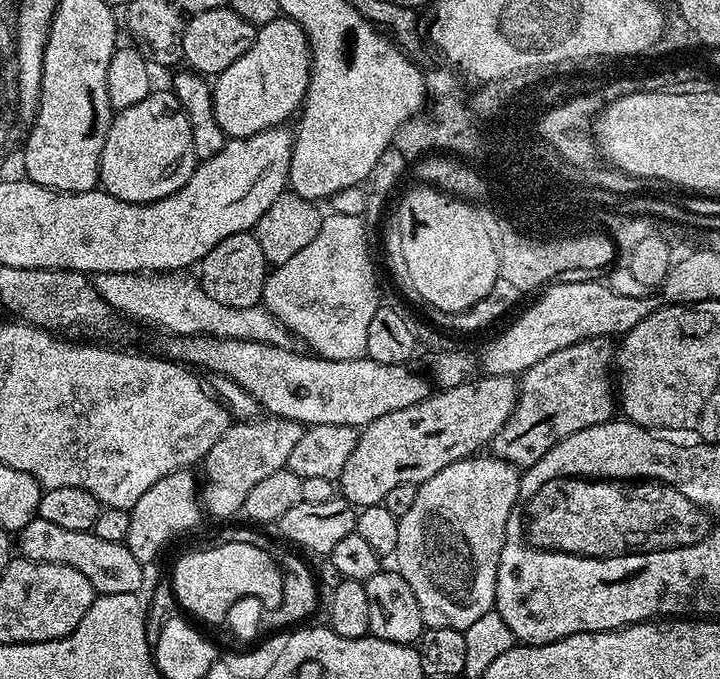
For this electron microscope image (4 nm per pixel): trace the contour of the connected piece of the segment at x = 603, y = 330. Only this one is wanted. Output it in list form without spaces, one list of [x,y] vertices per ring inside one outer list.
[[[564,278],[549,283],[540,293],[541,296],[501,336],[494,337],[485,346],[484,353],[479,353],[481,367],[487,375],[516,378],[530,370],[534,362],[542,362],[542,358],[554,354],[554,350],[574,346],[574,342],[595,336],[623,337],[652,313],[654,307],[648,296],[616,294],[608,282],[599,284],[596,278]]]

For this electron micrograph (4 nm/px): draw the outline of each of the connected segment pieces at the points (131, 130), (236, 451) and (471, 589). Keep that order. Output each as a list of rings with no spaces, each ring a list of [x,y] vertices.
[[[153,90],[142,102],[113,115],[100,155],[98,184],[114,198],[122,198],[122,202],[149,204],[186,186],[197,163],[194,138],[190,138],[190,122],[182,102],[170,90]]]
[[[281,416],[229,423],[226,434],[210,446],[202,461],[204,476],[208,479],[202,484],[203,511],[212,516],[235,517],[255,484],[274,474],[274,470],[288,467],[290,453],[304,430],[305,425],[296,420],[284,420]]]
[[[473,454],[467,460],[459,460],[438,470],[434,478],[417,487],[414,506],[399,517],[394,568],[402,574],[402,578],[406,578],[406,582],[410,582],[410,590],[414,590],[414,598],[418,598],[418,610],[422,610],[425,628],[449,628],[463,632],[474,626],[482,614],[493,611],[496,571],[500,555],[506,550],[504,536],[509,535],[508,519],[516,511],[516,499],[520,497],[520,478],[516,465],[507,464],[491,454]]]

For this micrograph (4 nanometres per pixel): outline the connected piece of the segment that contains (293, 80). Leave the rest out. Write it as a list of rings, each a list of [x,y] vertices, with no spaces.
[[[281,18],[259,28],[250,50],[246,50],[238,62],[230,62],[230,66],[226,66],[226,70],[222,70],[212,84],[214,118],[218,118],[218,126],[222,126],[225,137],[246,138],[267,128],[283,125],[288,122],[284,120],[291,116],[293,119],[303,105],[311,69],[312,55],[308,49],[308,39],[298,22]]]

